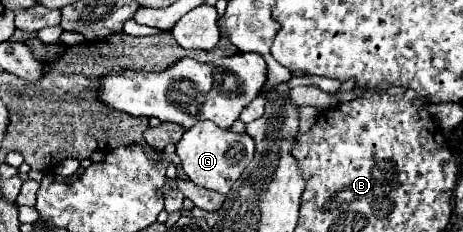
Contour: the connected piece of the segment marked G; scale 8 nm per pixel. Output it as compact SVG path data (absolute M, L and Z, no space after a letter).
M197 121L175 145L175 153L181 159L181 169L185 171L187 179L191 179L195 185L227 195L235 179L251 163L255 143L247 133L235 133L231 129L215 127L215 123L211 121Z

